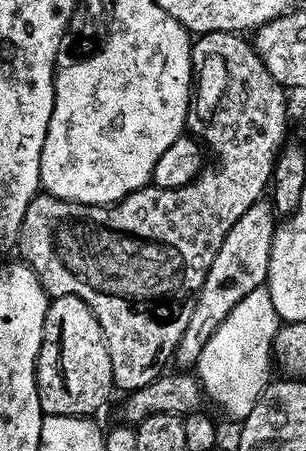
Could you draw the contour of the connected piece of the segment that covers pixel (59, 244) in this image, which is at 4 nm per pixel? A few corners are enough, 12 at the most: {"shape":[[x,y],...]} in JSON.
{"shape":[[203,32],[214,161],[109,206],[32,198],[16,252],[96,314],[115,389],[163,375],[208,266],[271,187],[287,89]]}

